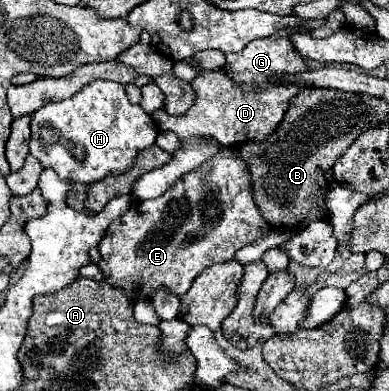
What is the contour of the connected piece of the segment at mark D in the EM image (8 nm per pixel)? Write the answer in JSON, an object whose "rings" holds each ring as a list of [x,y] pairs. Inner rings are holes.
{"rings":[[[202,70],[194,80],[192,88],[196,92],[194,106],[184,116],[168,116],[162,110],[156,110],[152,114],[156,126],[160,130],[172,130],[178,138],[194,138],[194,136],[206,136],[218,140],[222,146],[238,146],[244,142],[262,142],[274,132],[288,110],[290,98],[298,94],[304,84],[280,84],[280,86],[268,86],[262,92],[246,92],[240,88],[234,88],[232,80],[222,74],[220,70]]]}

